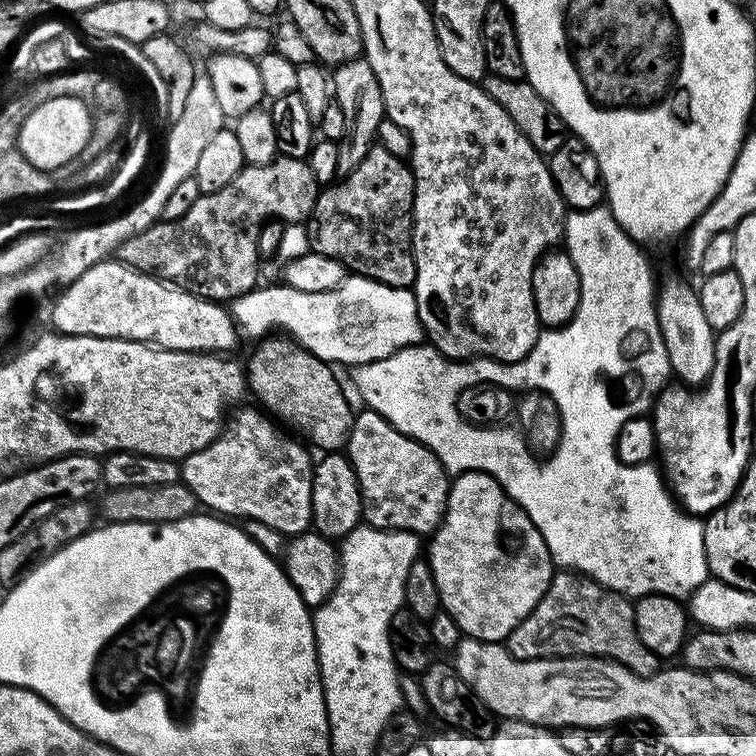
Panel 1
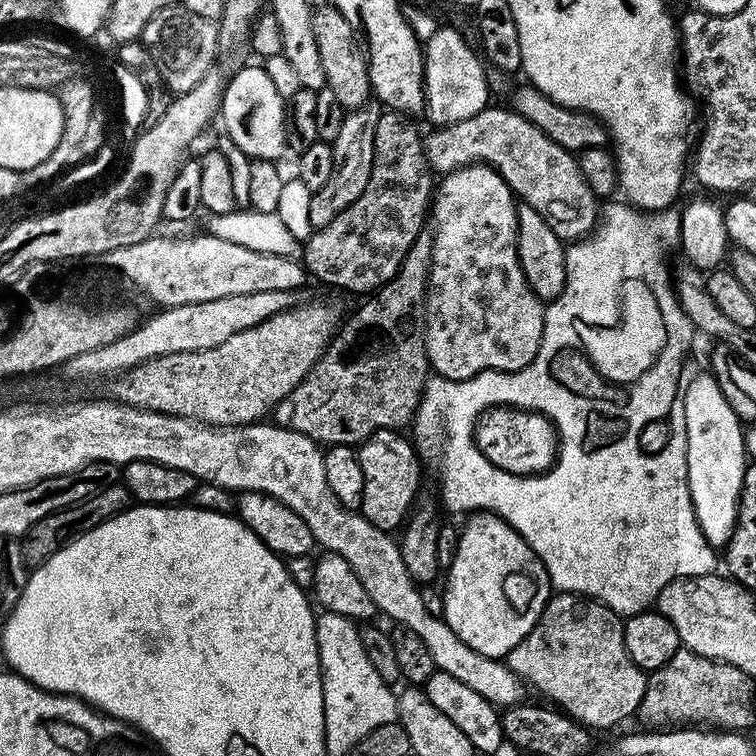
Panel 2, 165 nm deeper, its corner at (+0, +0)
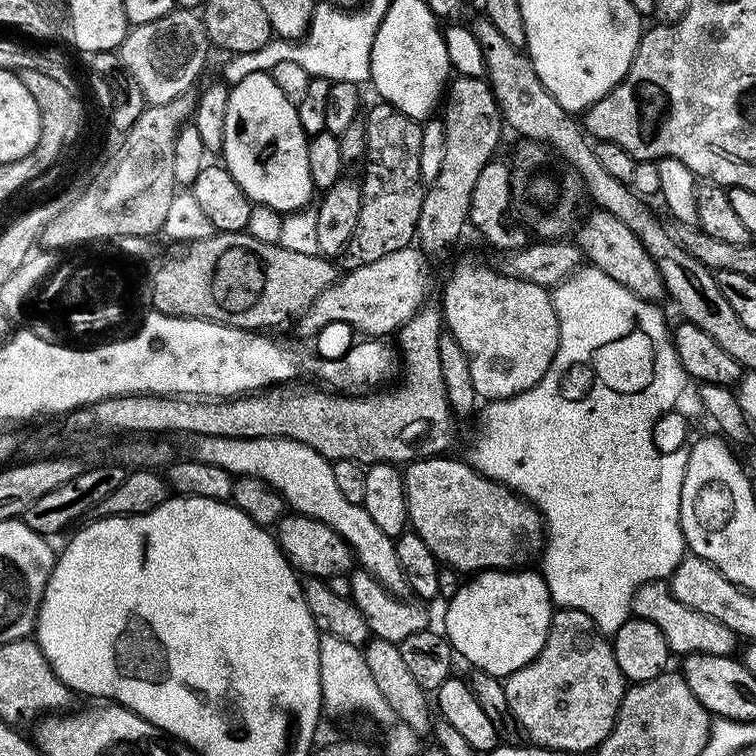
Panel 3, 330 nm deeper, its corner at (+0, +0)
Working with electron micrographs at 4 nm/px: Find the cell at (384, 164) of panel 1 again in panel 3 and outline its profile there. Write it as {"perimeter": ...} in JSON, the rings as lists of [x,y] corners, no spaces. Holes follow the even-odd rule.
{"perimeter":[[[377,102],[366,112],[366,142],[368,151],[362,164],[362,174],[378,176],[378,192],[364,194],[362,210],[358,218],[358,240],[350,245],[350,250],[343,250],[344,268],[351,270],[358,266],[366,266],[374,262],[374,258],[382,258],[382,254],[394,254],[394,250],[409,247],[416,240],[418,214],[422,214],[422,202],[426,191],[425,181],[420,175],[420,159],[422,158],[421,121],[412,120],[394,105]],[[380,234],[380,244],[372,244],[372,238]]]}

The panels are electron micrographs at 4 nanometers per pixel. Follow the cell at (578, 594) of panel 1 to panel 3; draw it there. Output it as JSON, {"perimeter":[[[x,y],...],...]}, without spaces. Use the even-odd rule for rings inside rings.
{"perimeter":[[[561,608],[553,611],[552,621],[550,622],[550,630],[546,634],[546,642],[542,646],[542,650],[536,657],[531,660],[526,666],[522,666],[522,670],[514,670],[514,674],[503,677],[504,682],[504,700],[507,702],[509,715],[520,724],[521,728],[526,732],[529,740],[533,745],[550,750],[558,750],[561,754],[568,752],[588,752],[599,748],[600,743],[607,738],[610,730],[616,721],[616,715],[620,709],[620,703],[624,697],[626,681],[622,670],[618,670],[618,662],[612,653],[612,645],[609,637],[598,630],[598,626],[592,621],[589,616],[582,614],[582,610],[574,610],[573,608]]]}

